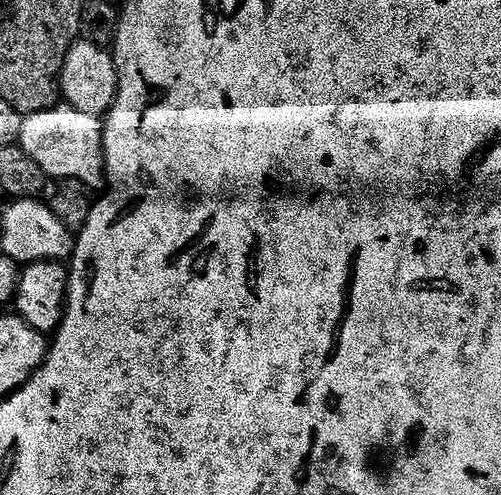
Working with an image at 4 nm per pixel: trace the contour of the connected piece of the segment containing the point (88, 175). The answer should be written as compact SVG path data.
M67 105L25 115L18 145L48 174L49 180L73 179L89 189L105 186L104 128L95 115L78 113Z

